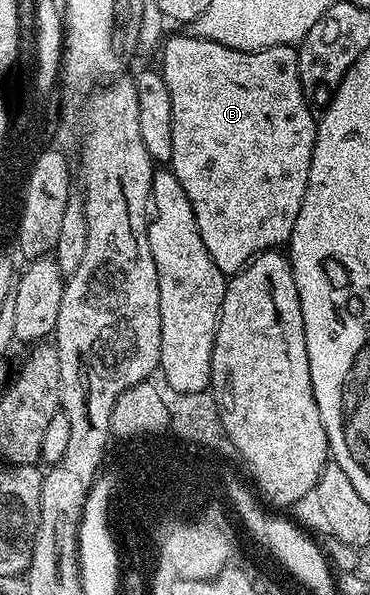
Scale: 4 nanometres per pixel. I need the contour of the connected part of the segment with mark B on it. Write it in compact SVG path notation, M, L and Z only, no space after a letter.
M187 33L174 35L163 45L160 70L164 77L164 85L168 85L168 97L172 97L172 157L168 164L169 170L174 172L180 185L184 185L188 201L192 201L192 213L196 213L196 225L200 229L200 237L204 237L204 249L208 249L208 257L216 261L216 269L220 269L223 275L233 277L262 252L289 244L296 217L300 217L300 205L308 189L308 173L312 165L318 125L315 112L306 102L300 85L298 52L293 46L269 47L263 51L237 51L224 45L216 45L216 41L200 39L193 33Z

